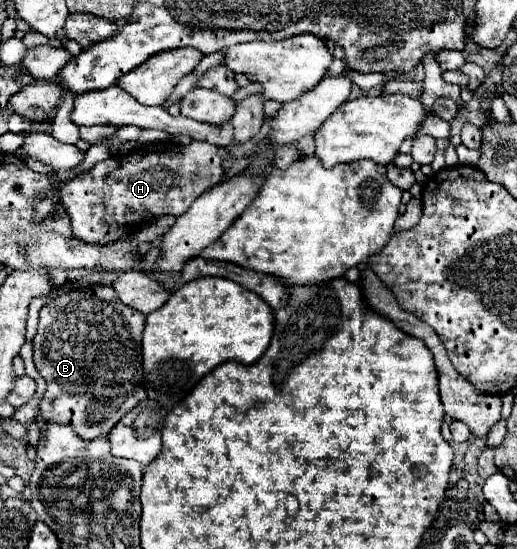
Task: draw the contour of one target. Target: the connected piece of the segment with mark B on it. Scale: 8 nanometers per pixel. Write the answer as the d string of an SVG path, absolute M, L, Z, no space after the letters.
M92 285L62 295L40 309L38 333L34 337L34 365L46 379L46 393L40 403L40 415L46 423L68 425L82 439L106 437L112 427L138 403L146 401L142 367L142 331L146 317L124 305L118 293L106 285Z

